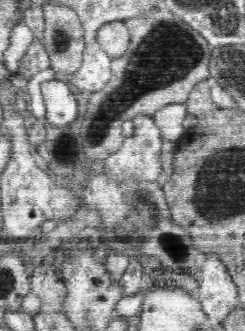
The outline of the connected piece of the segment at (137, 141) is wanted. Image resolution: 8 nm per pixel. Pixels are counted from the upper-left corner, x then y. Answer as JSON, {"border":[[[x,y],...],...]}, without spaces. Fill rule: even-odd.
{"border":[[[140,114],[131,119],[134,124],[133,135],[122,141],[118,151],[104,158],[102,171],[112,180],[136,179],[140,181],[157,181],[161,172],[161,147],[162,140],[160,128],[152,116]]]}

